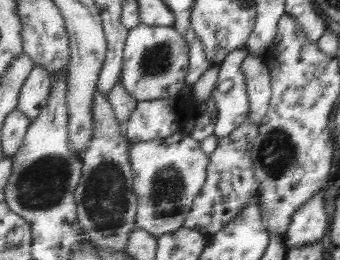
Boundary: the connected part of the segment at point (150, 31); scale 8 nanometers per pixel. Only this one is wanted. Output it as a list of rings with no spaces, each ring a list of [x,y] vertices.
[[[140,24],[129,29],[125,40],[124,73],[122,85],[137,102],[152,102],[180,93],[185,84],[189,67],[188,45],[177,29],[172,26]]]

